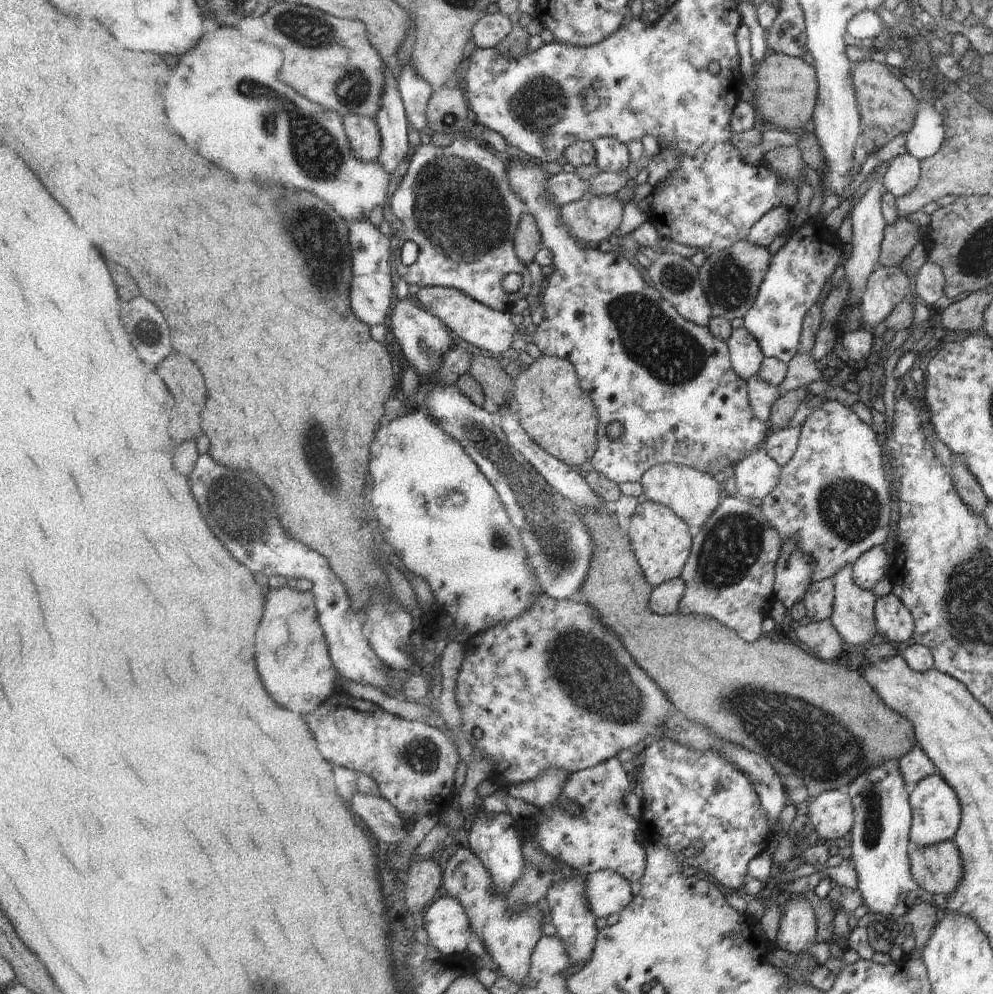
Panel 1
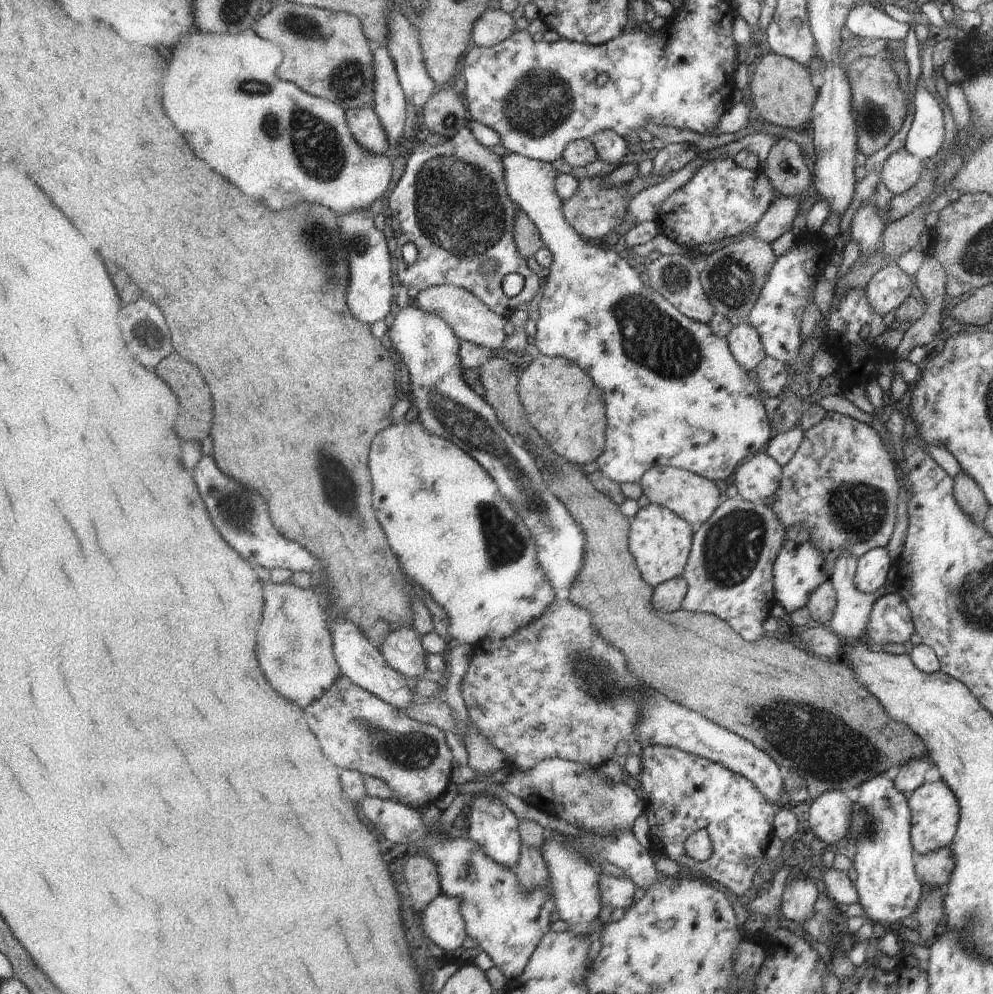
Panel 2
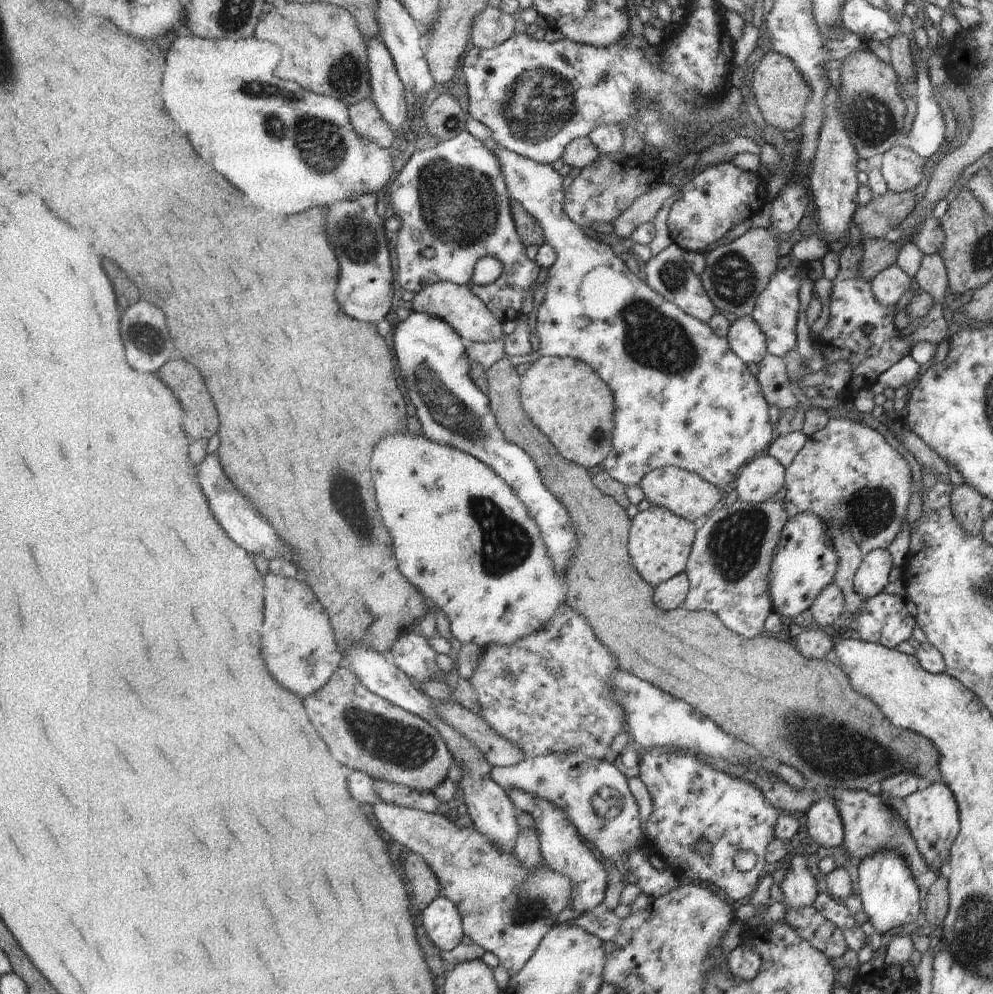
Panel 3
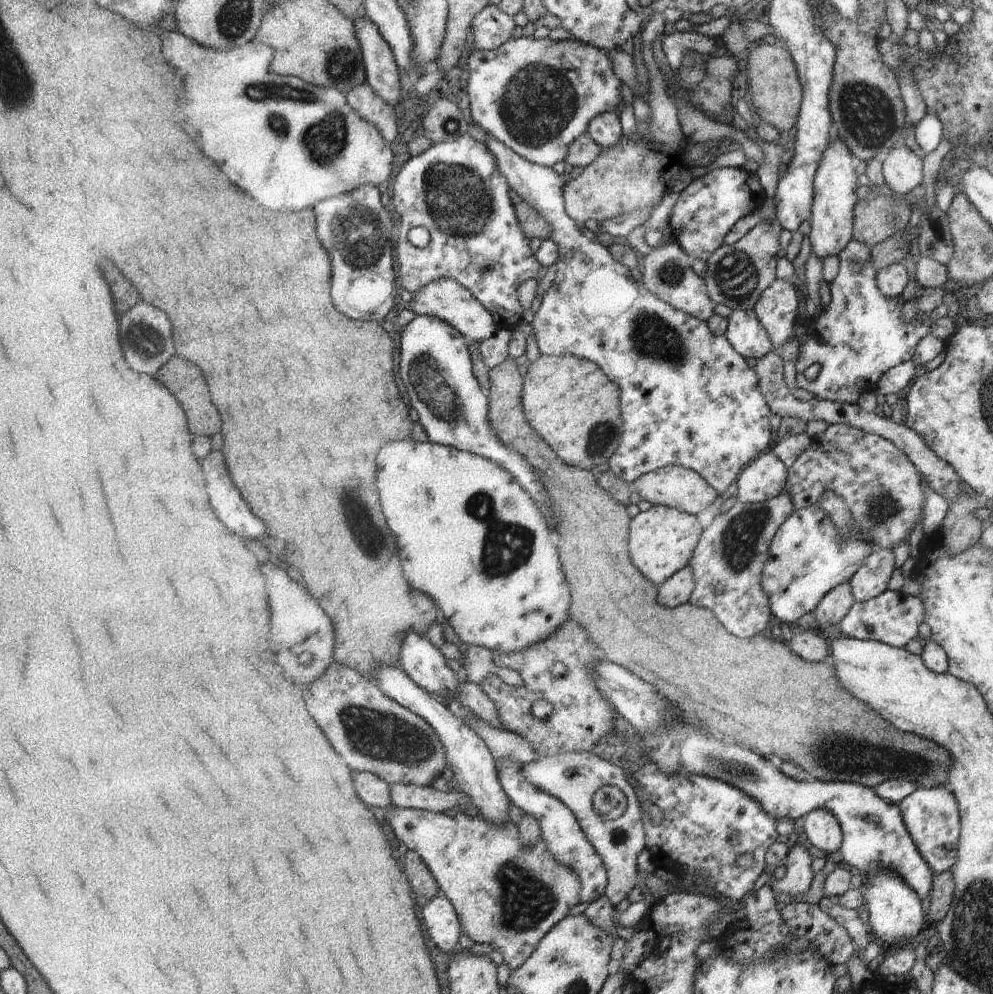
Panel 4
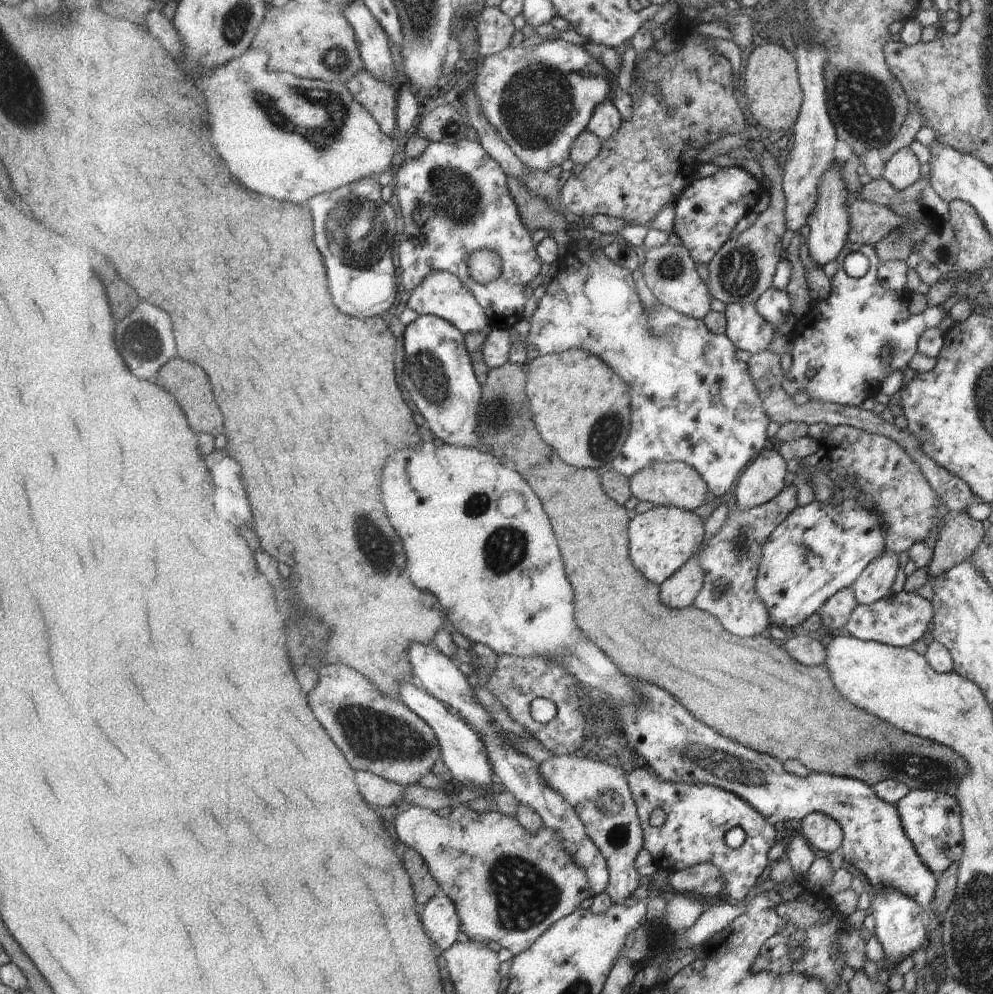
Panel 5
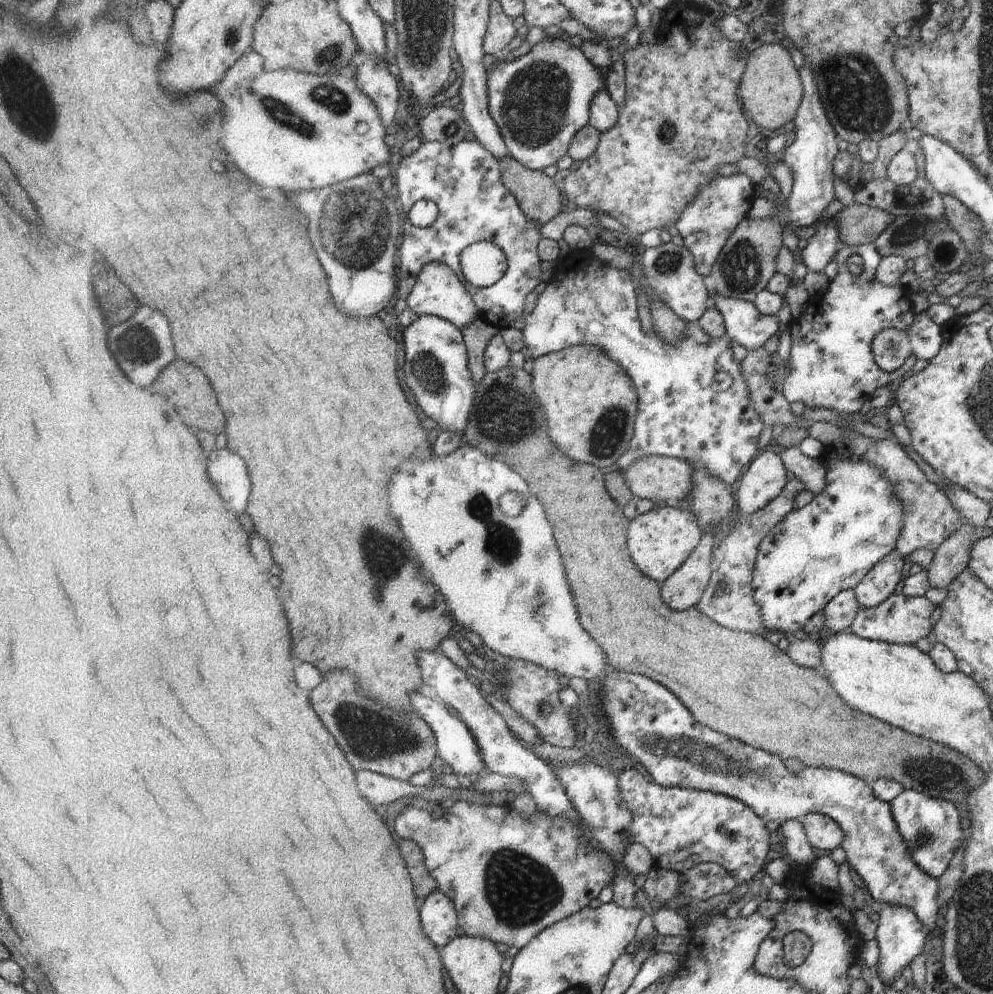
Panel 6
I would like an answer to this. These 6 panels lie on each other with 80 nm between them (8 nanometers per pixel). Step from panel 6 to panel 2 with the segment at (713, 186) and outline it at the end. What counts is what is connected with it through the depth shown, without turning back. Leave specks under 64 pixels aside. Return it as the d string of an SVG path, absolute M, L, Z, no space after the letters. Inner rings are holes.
M732 158L705 159L689 184L662 204L657 224L667 238L685 248L715 244L725 238L743 237L743 232L758 224L777 197L762 169L743 168Z

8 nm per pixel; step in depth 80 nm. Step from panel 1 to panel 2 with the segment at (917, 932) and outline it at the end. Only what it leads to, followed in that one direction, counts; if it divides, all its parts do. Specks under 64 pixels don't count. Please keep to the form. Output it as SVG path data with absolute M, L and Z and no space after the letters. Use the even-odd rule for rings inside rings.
M931 887L911 918L911 927L918 931L923 941L925 941L925 947L938 933L939 920L943 918L944 913L943 902L944 896L941 895L940 889Z

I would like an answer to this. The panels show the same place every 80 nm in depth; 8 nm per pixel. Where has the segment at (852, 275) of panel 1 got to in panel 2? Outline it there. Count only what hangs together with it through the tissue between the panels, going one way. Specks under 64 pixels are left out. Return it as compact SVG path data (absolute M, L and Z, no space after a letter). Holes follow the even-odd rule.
M869 202L864 207L859 208L851 220L851 232L853 238L858 240L863 251L874 251L881 246L881 234L883 222L876 215L875 204Z

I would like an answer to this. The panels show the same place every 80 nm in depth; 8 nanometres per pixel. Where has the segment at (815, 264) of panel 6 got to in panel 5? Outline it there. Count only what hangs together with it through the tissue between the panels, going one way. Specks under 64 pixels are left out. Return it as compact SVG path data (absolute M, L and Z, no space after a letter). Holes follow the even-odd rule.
M838 161L825 174L820 186L819 202L817 203L815 212L808 220L808 226L810 227L808 237L809 254L812 256L813 262L821 268L830 262L837 262L838 256L849 242L848 234L851 216L848 211L849 206L845 208L849 191L847 190L847 186L845 186L845 182L843 182L843 178L841 178L841 174L839 174L840 168L841 164Z

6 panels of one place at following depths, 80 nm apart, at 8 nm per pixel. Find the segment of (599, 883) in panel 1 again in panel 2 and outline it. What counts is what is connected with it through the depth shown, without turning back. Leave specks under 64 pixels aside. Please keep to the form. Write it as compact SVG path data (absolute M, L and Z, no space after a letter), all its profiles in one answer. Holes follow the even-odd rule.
M602 873L600 881L602 908L605 905L610 905L613 909L623 908L625 910L633 907L637 888L628 878L617 879Z

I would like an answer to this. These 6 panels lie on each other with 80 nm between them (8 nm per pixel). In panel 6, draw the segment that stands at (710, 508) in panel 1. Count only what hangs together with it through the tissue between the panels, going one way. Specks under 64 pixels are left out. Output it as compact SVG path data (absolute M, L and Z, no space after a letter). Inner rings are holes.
M651 455L637 459L632 467L623 473L629 488L637 497L653 502L666 502L665 500L688 500L688 494L694 487L692 483L693 469L693 465L689 461Z

